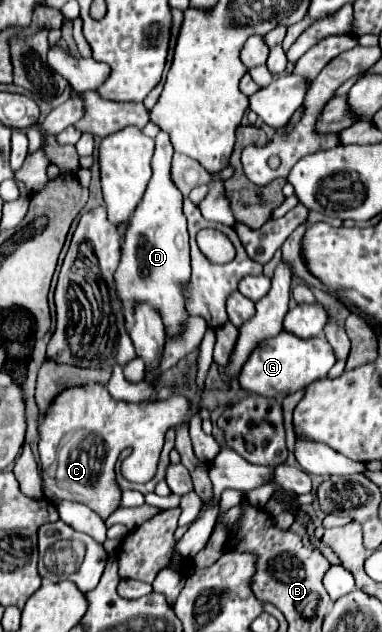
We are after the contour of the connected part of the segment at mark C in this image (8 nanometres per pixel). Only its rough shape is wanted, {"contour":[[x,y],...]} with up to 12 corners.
{"contour":[[65,388],[39,418],[43,492],[117,510],[115,462],[158,465],[197,407]]}

